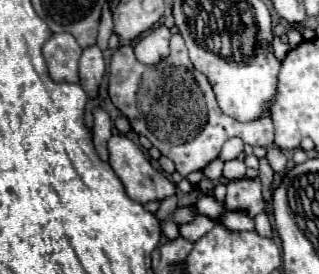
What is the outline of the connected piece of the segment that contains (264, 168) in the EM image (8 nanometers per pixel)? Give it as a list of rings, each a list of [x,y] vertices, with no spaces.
[[[260,159],[260,167],[258,167],[258,171],[260,171],[262,187],[264,187],[264,199],[268,201],[268,199],[270,199],[270,183],[272,183],[272,175],[274,175],[274,171],[270,169],[270,165],[268,165],[266,159]]]

